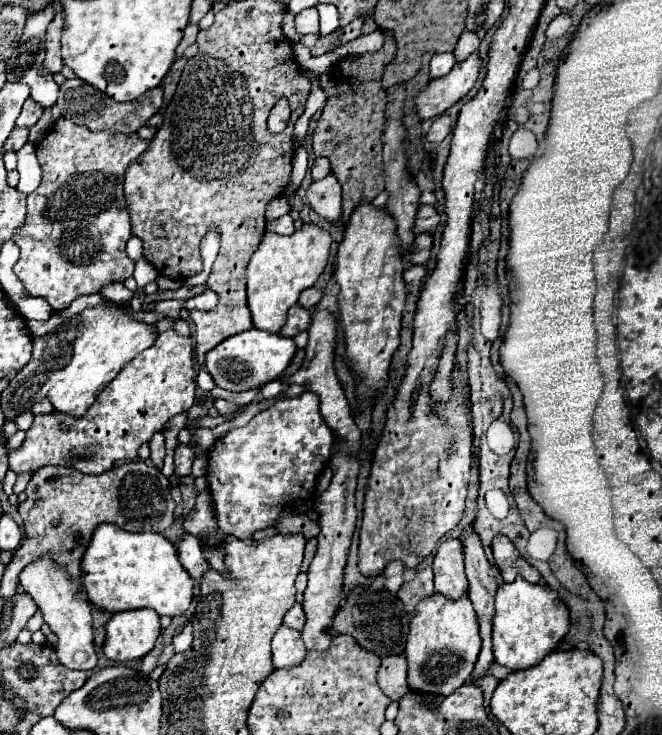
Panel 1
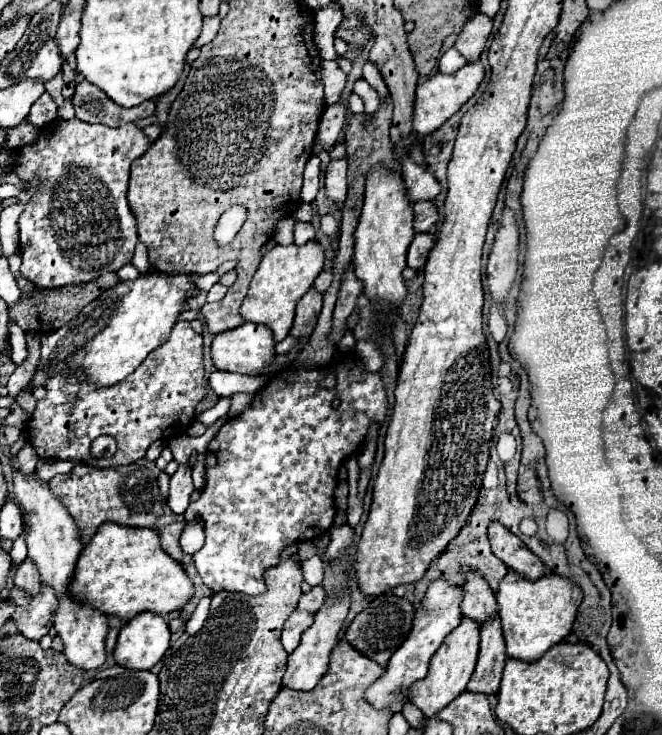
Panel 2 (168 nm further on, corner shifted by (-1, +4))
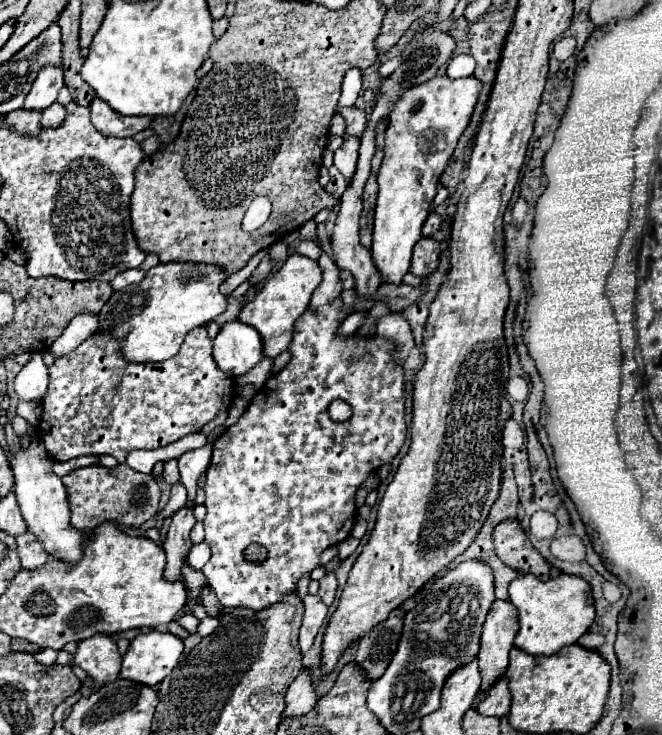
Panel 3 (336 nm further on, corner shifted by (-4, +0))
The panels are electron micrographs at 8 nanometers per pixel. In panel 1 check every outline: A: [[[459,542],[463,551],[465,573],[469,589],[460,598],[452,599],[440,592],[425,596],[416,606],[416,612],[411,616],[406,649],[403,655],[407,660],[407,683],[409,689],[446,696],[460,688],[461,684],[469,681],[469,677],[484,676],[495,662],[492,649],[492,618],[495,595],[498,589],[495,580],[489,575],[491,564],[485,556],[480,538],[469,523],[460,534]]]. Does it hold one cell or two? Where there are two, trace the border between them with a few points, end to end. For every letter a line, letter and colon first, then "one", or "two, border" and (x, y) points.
A: two, border (468, 590), (469, 600), (477, 616), (481, 640), (471, 676)

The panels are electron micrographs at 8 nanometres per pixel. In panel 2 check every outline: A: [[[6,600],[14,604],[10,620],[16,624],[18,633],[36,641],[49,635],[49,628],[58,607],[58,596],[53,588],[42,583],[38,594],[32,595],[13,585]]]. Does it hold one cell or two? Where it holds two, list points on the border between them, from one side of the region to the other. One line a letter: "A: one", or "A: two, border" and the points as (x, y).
A: one

